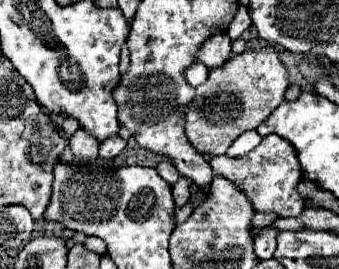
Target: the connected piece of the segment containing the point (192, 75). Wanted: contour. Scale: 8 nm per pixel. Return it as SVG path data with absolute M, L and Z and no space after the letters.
M193 63L187 71L185 71L185 81L189 81L189 85L191 87L197 87L197 85L201 85L201 81L205 81L207 79L207 67L203 67L203 65L199 65L199 63Z

